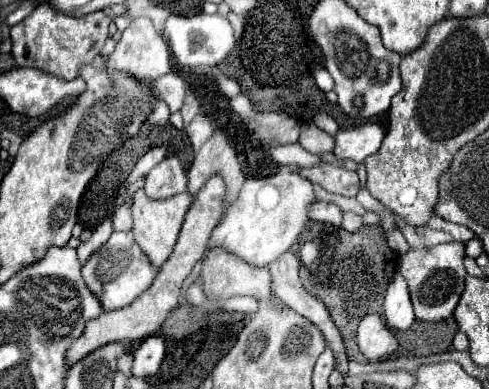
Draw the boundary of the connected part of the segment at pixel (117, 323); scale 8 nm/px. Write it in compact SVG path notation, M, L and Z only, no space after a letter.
M211 177L207 181L207 185L201 189L201 193L195 197L193 207L189 209L185 223L181 227L179 233L179 241L175 245L175 251L171 253L171 257L167 259L167 263L161 267L157 279L153 281L153 285L131 305L117 309L117 311L103 311L97 319L87 321L83 335L71 343L71 347L65 353L67 359L67 367L73 367L77 361L81 361L85 355L89 355L91 351L103 347L105 343L127 343L127 341L141 341L149 335L155 335L159 331L159 327L163 325L165 317L177 307L179 303L179 293L181 293L181 285L185 281L185 277L191 273L193 265L203 257L205 249L207 249L207 241L211 237L211 231L217 227L223 211L225 211L225 203L223 203L223 193L225 193L225 185L221 177Z

